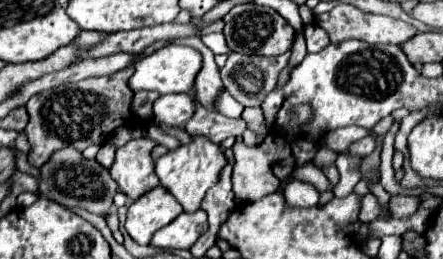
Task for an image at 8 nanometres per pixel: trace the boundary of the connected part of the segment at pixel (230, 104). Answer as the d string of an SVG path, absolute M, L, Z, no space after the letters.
M223 90L223 94L217 98L217 104L219 104L217 110L219 110L223 116L227 116L227 118L241 118L243 106L241 106L235 98L231 98L231 96L227 94L227 90Z

